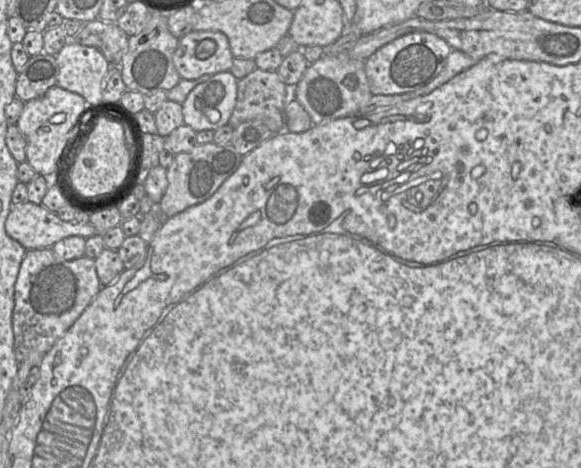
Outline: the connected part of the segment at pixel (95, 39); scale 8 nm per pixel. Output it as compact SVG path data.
M98 19L84 23L81 30L70 40L74 43L98 48L110 66L120 66L128 48L129 36L116 22Z

